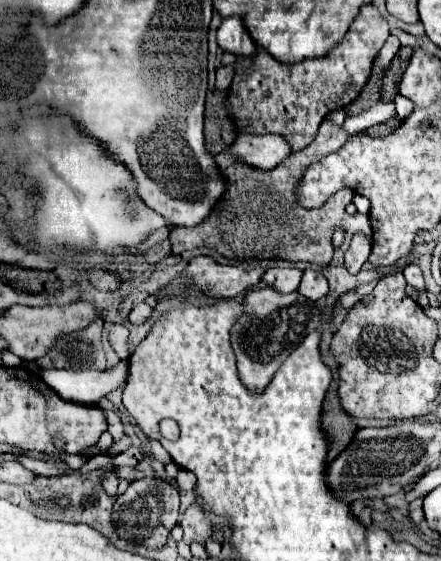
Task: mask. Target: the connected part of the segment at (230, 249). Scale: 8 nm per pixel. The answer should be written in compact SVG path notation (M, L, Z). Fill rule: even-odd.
M323 121L315 141L309 147L305 147L303 151L291 153L281 165L277 165L271 171L255 169L255 167L235 161L229 149L215 155L217 169L225 173L227 189L223 197L217 201L217 205L213 207L213 211L209 213L207 221L193 227L171 229L169 241L171 241L173 255L179 255L189 249L197 249L197 247L209 247L209 249L215 249L223 257L239 259L239 261L285 259L285 261L309 261L319 267L327 267L333 257L331 239L337 227L341 227L349 235L363 233L367 239L371 240L372 228L369 215L345 213L345 207L353 199L351 189L337 191L333 197L329 197L329 201L325 201L325 205L317 209L305 209L295 199L297 185L301 183L305 169L311 163L321 161L325 155L341 149L347 139L349 139L349 133L345 133L341 127L329 121Z

